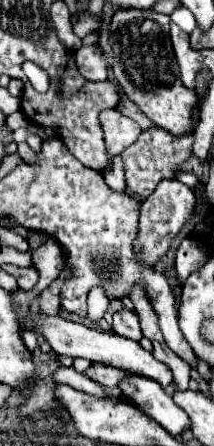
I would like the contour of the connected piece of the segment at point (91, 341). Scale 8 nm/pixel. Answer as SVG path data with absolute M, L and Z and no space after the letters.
M41 311L39 313L29 313L25 319L19 319L19 325L21 325L21 329L41 331L41 335L53 347L55 353L69 355L69 357L85 357L89 361L99 361L99 363L105 363L105 365L113 365L113 367L119 367L119 369L127 369L127 371L137 373L137 375L147 375L147 377L155 379L157 383L161 383L163 387L167 387L173 381L171 369L167 369L165 363L157 361L137 341L119 337L117 333L109 333L109 331L85 327L83 323L67 321L67 319L59 317L59 315L57 317L49 317L45 313L41 313Z

